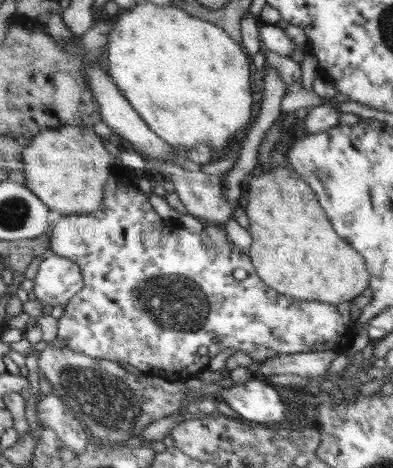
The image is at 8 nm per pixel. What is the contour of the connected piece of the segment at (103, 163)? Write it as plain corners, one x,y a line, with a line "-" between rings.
65,125
36,134
24,148
21,161
24,162
24,186
32,190
49,210
70,216
101,209
104,185
113,173
115,157
108,152
103,138
90,127

